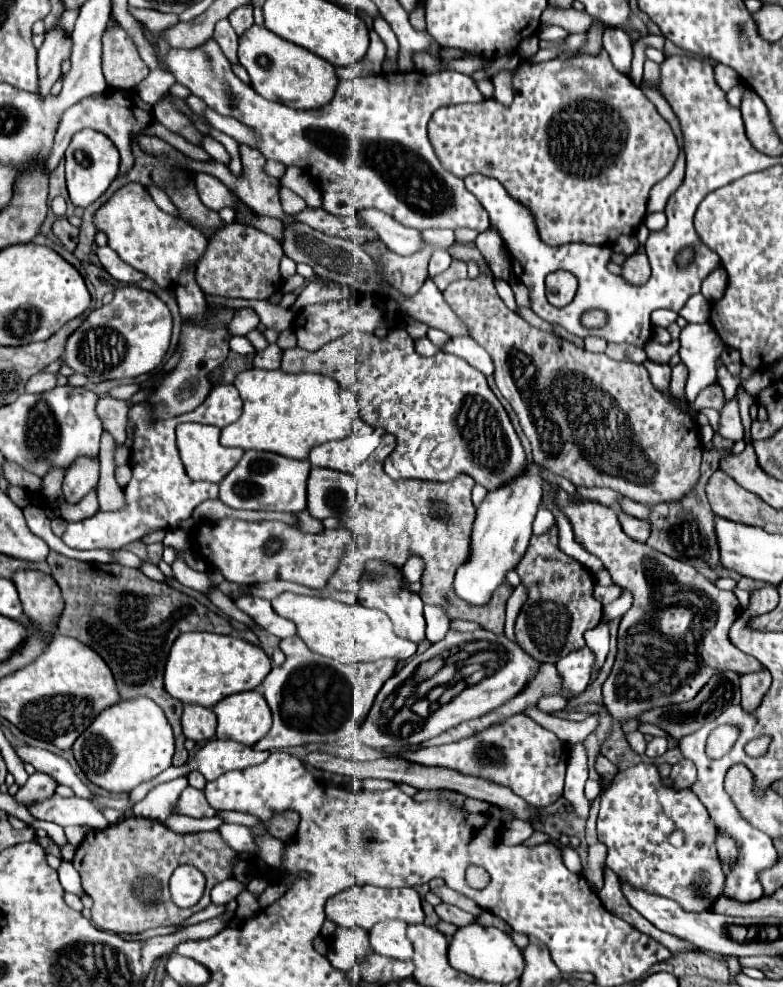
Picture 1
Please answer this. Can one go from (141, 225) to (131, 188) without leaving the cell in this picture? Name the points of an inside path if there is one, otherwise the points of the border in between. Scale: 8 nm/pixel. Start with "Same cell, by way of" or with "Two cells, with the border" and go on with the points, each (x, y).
Same cell, by way of (124, 193)

